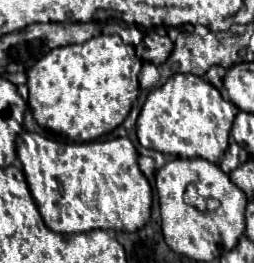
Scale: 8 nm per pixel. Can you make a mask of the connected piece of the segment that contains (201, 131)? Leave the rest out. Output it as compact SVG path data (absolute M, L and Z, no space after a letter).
M174 74L164 86L148 94L136 122L136 132L144 148L180 158L204 158L218 162L228 148L230 128L236 114L238 108L224 100L220 92L200 76Z

